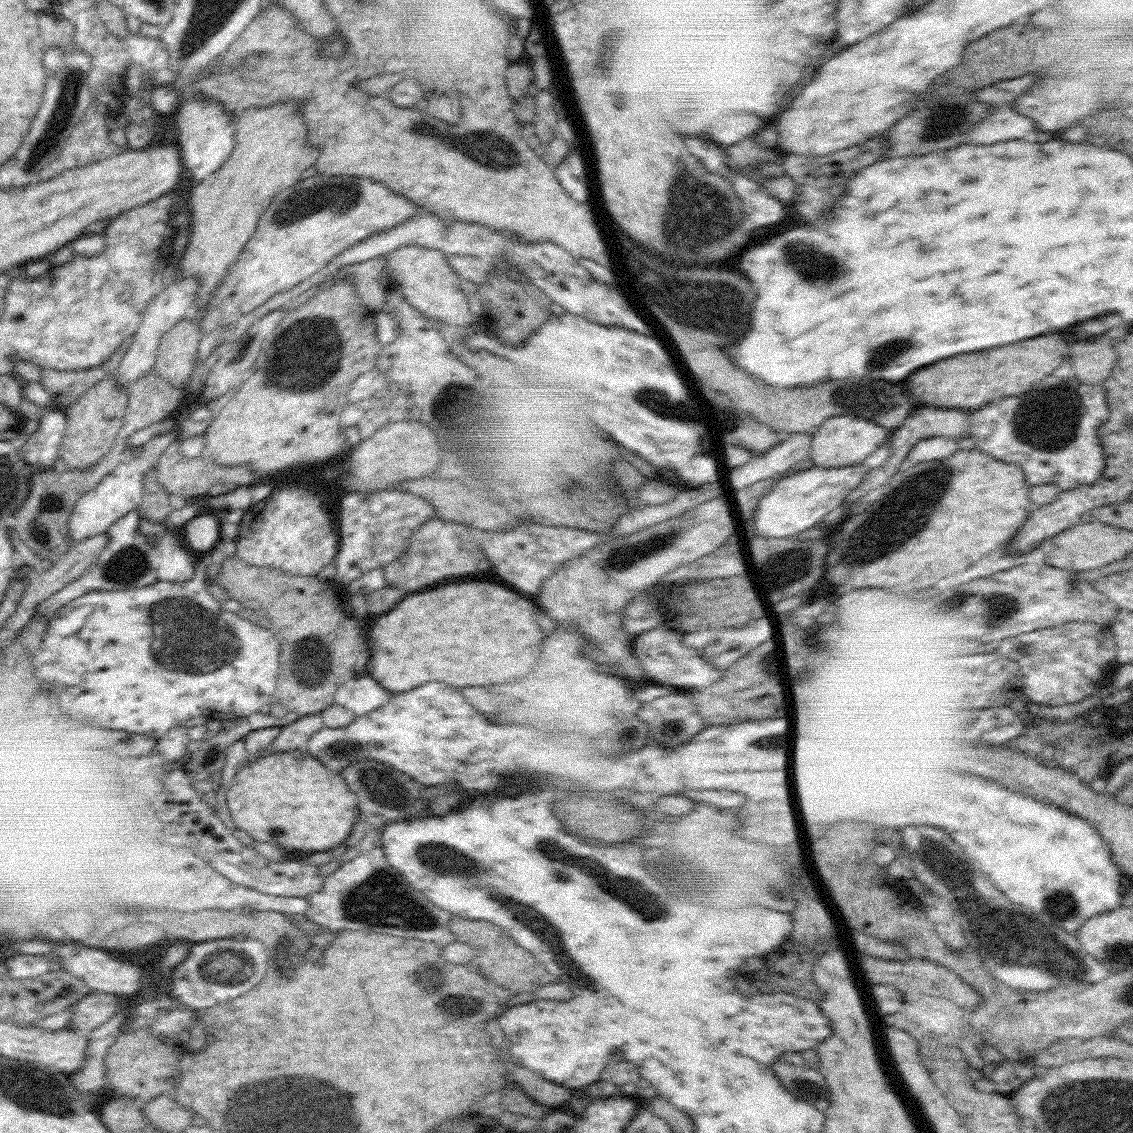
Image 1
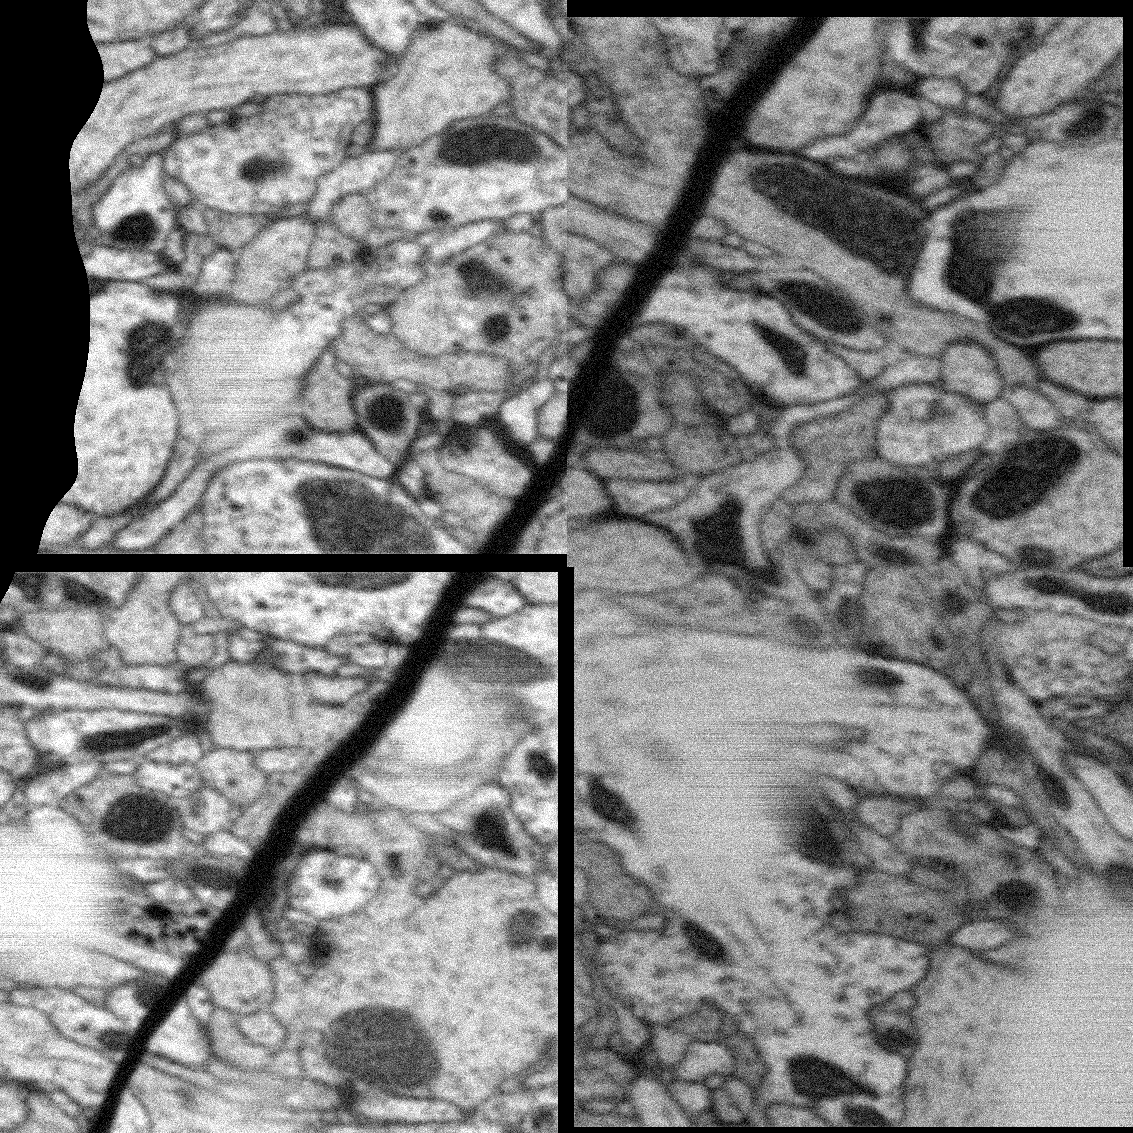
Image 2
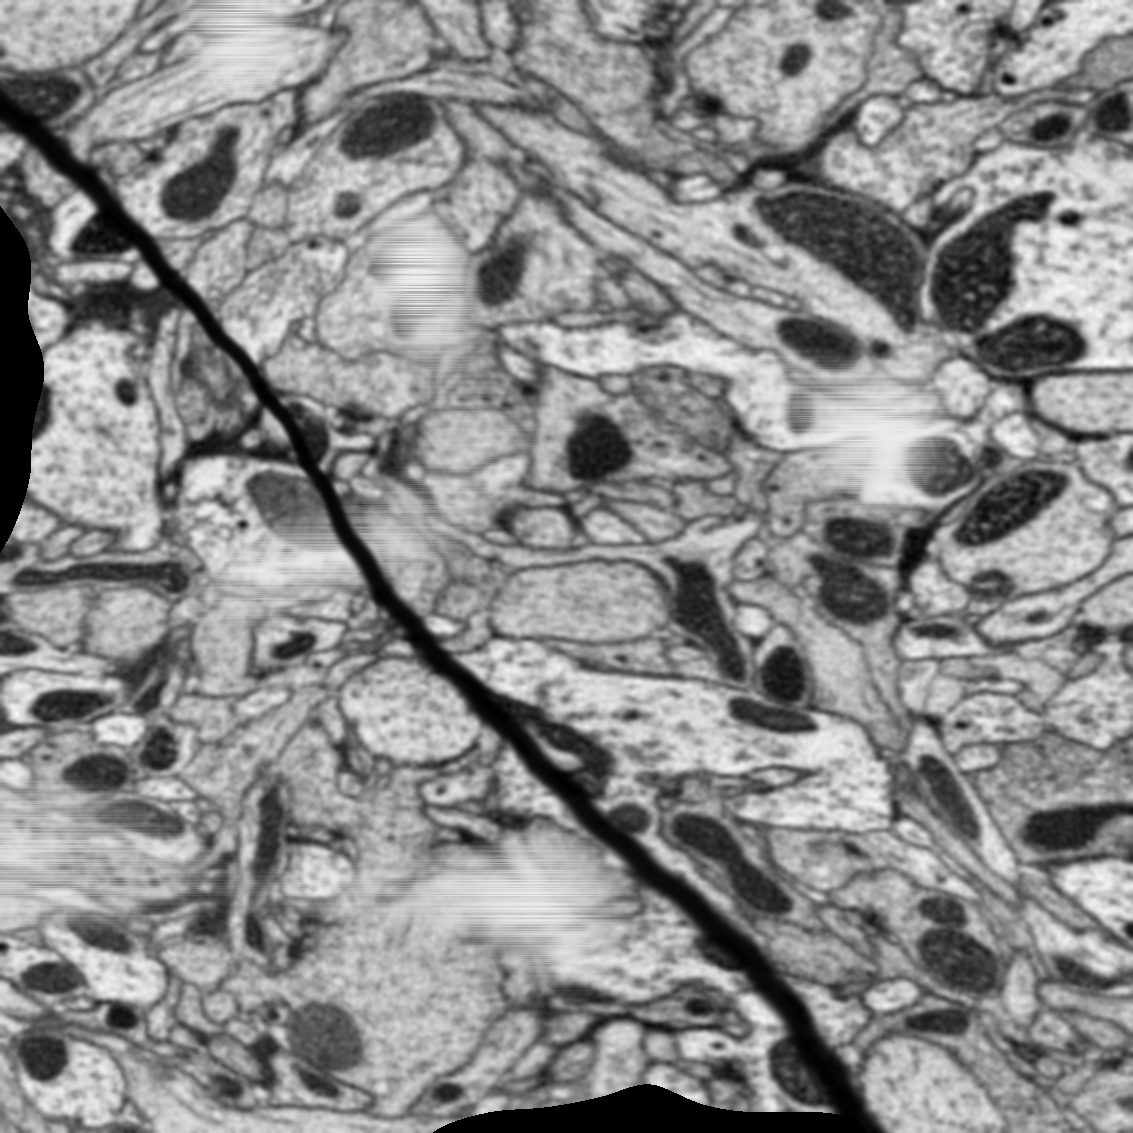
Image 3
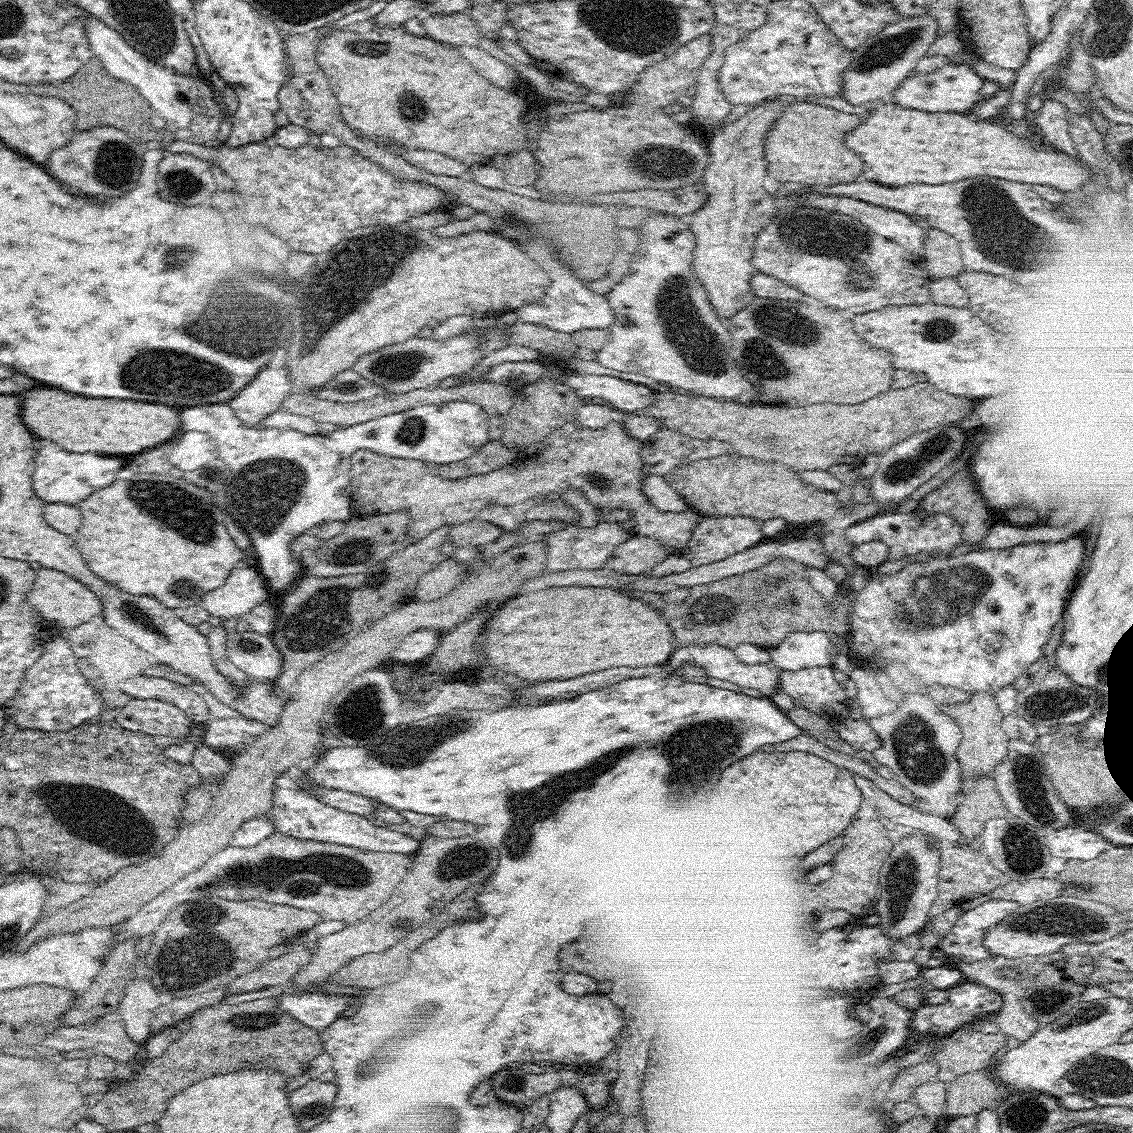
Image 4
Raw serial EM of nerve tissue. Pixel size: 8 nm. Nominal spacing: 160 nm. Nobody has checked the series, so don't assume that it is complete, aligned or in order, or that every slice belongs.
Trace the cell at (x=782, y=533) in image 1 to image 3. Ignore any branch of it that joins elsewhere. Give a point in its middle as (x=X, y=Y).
(x=930, y=462)

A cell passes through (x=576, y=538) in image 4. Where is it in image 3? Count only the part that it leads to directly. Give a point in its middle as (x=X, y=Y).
(x=604, y=529)

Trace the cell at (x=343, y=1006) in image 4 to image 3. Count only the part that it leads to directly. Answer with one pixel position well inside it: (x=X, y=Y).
(x=887, y=997)

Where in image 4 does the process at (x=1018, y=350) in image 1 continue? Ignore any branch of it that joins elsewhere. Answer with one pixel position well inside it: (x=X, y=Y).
(x=77, y=425)

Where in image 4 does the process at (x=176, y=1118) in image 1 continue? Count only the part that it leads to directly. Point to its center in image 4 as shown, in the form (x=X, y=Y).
(x=930, y=1097)

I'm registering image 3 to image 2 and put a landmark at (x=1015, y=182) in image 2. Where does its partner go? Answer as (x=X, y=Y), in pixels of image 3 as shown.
(x=993, y=189)

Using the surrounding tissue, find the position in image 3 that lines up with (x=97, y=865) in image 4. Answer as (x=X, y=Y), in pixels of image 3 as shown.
(x=1066, y=875)

